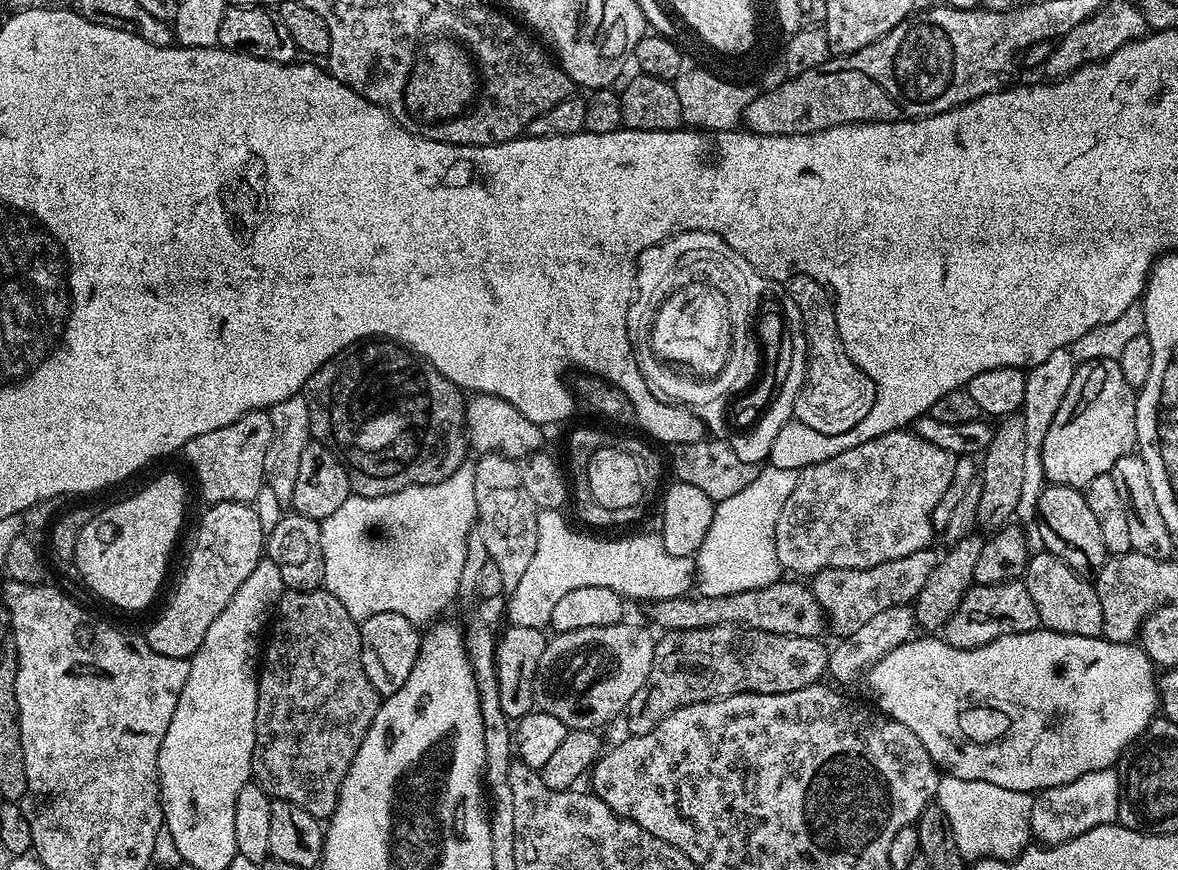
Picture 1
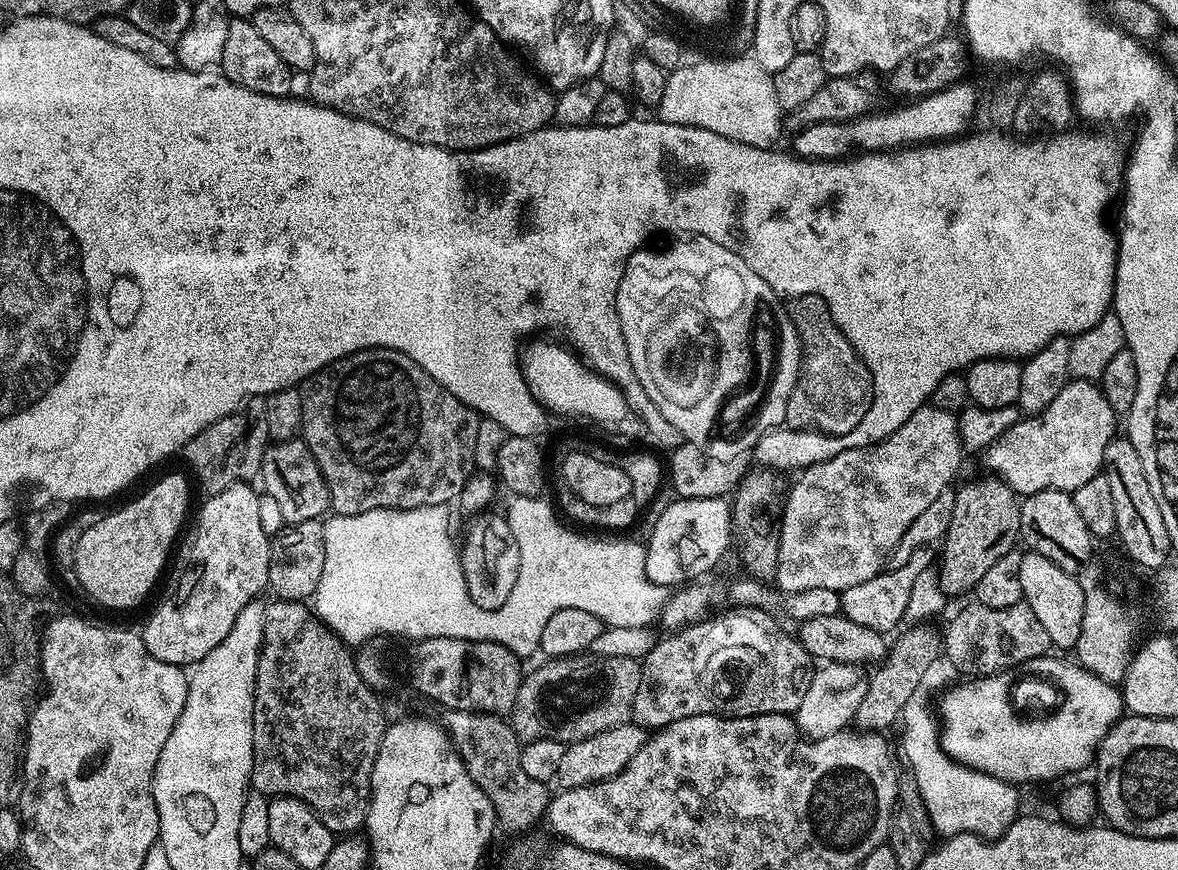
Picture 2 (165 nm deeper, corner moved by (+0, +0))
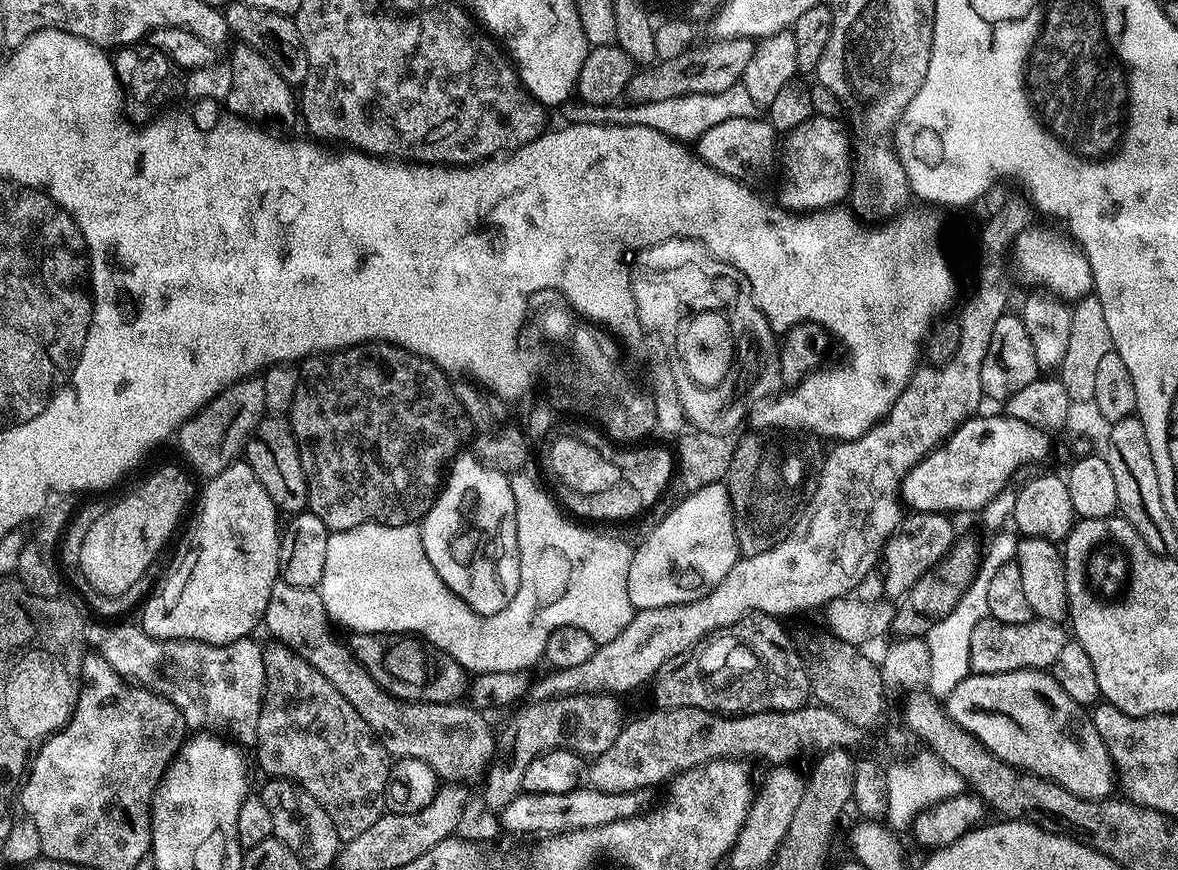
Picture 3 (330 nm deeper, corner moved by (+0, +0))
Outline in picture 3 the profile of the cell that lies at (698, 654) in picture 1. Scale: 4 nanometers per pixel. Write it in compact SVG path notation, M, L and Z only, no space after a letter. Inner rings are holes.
M752 614L743 622L729 623L683 658L666 662L650 681L653 705L656 708L701 708L722 716L789 712L805 707L810 700L808 669L794 640L784 633L780 624L783 623L775 616Z

